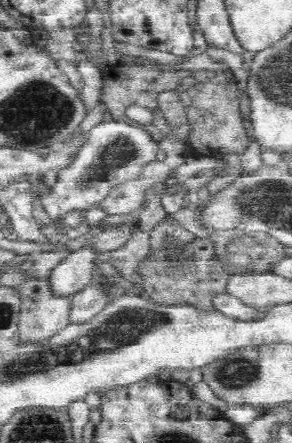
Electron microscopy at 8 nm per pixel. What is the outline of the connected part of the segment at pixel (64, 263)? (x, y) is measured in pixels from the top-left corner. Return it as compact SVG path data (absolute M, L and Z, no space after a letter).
M83 246L71 252L54 269L48 277L53 295L57 297L74 296L92 281L94 261L100 251L92 246Z

